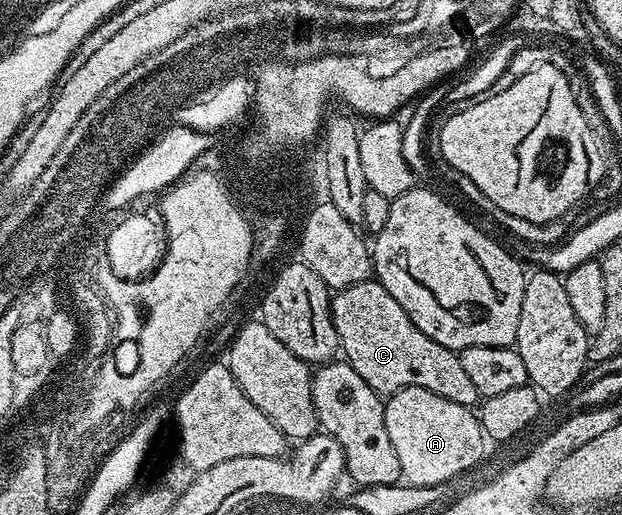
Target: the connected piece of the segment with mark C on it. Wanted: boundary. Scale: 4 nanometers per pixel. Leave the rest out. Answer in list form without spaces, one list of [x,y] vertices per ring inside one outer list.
[[[368,278],[362,283],[337,292],[330,300],[330,312],[341,358],[350,363],[352,369],[356,369],[356,373],[360,373],[360,377],[364,377],[364,381],[368,381],[368,385],[372,385],[372,389],[379,395],[389,397],[405,387],[419,387],[428,389],[448,401],[456,401],[456,405],[473,408],[479,402],[476,385],[472,385],[464,365],[460,365],[458,352],[440,345],[440,341],[432,341],[428,333],[420,333],[408,313],[404,313],[400,301],[396,301],[396,297],[392,297],[392,293],[388,293],[382,283]]]

